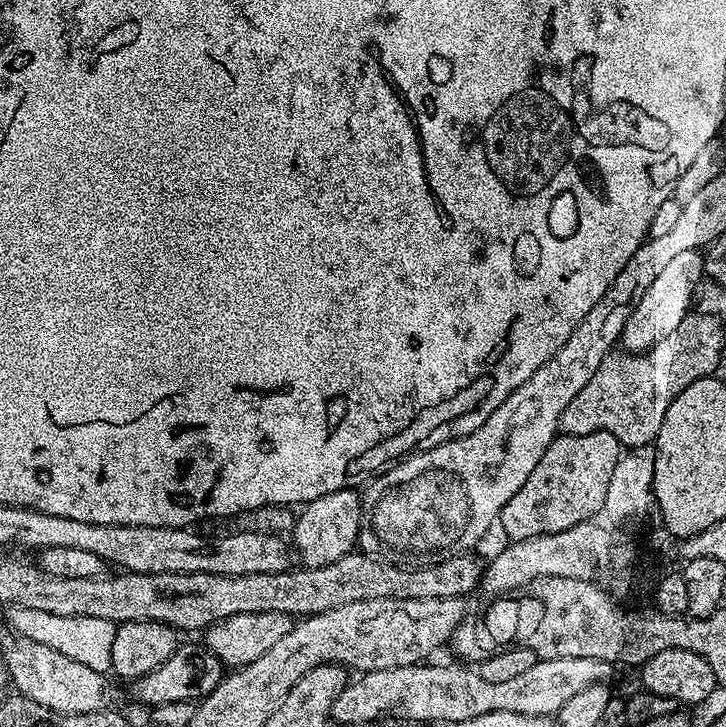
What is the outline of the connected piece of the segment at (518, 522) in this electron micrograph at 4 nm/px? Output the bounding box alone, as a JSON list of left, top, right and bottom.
[498,432,622,541]

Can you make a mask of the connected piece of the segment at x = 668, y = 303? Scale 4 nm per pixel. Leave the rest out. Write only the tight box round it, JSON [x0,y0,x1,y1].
[619,250,705,352]

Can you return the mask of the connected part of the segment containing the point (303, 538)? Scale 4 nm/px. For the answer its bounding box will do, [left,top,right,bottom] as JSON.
[290,487,361,567]

